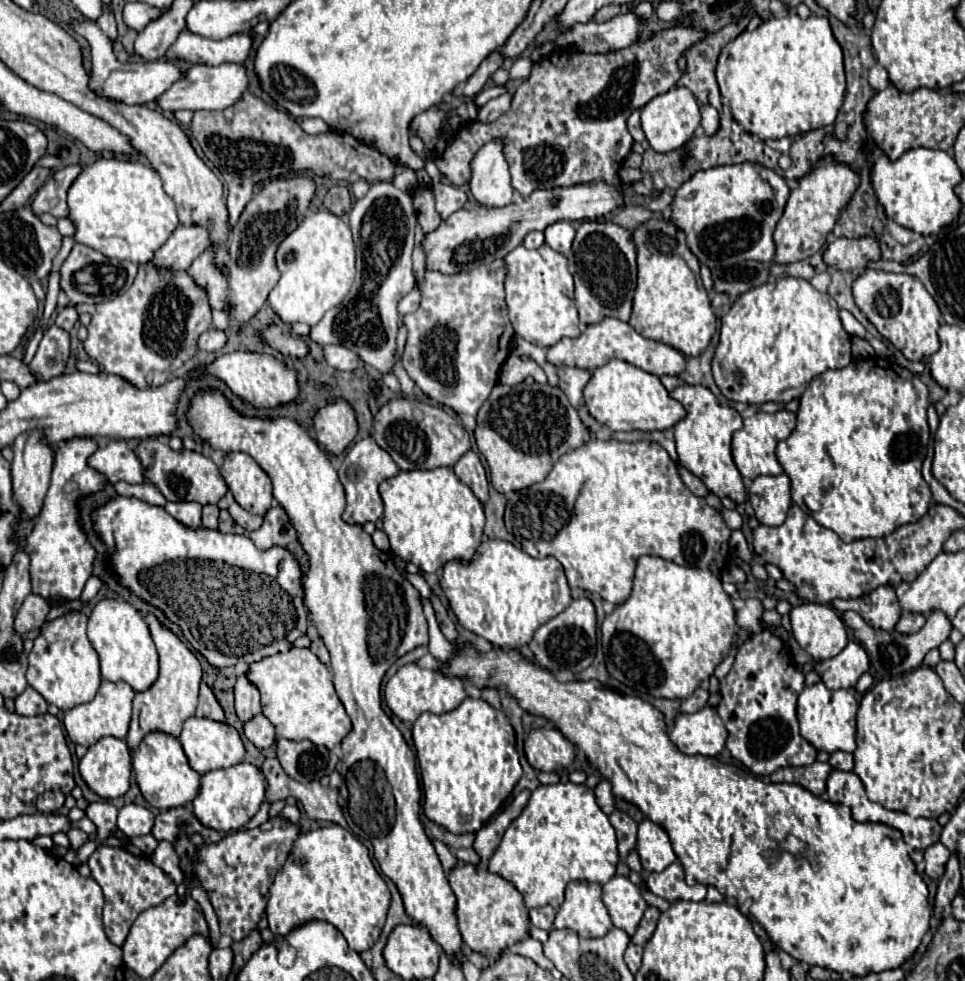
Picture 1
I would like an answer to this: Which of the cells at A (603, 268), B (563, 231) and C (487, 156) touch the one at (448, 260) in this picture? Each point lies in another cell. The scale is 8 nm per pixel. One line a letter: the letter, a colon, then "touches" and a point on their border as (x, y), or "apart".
A: touches (588, 219)
B: touches (555, 222)
C: touches (495, 206)

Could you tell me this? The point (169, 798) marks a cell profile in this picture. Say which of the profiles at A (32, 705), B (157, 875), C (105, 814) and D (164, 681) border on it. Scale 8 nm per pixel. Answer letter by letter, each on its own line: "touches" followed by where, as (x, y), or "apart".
A: apart
B: apart
C: apart
D: touches (152, 731)

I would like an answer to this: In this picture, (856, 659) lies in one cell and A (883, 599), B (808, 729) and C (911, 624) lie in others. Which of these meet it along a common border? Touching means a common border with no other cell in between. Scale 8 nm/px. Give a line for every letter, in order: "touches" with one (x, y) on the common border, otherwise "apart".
A: apart
B: touches (835, 689)
C: apart

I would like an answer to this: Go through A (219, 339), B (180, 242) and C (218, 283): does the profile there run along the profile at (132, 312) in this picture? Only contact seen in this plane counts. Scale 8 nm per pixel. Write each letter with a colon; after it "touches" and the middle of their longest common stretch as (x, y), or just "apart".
A: touches (199, 336)
B: touches (166, 269)
C: touches (199, 288)

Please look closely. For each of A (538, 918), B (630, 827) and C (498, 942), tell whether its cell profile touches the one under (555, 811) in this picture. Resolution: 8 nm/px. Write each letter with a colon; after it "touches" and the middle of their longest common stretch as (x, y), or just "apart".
A: touches (544, 905)
B: touches (616, 837)
C: touches (510, 884)

